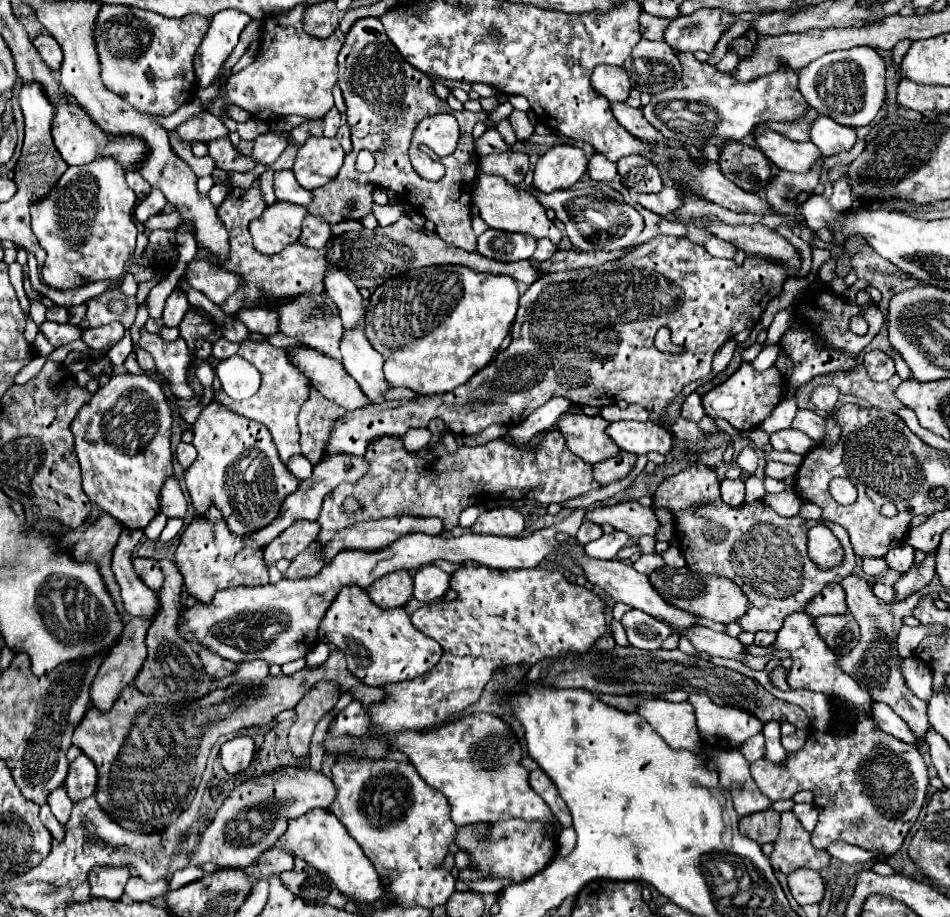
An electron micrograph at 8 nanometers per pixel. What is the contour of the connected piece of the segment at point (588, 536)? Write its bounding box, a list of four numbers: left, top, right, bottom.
[575,521,603,545]

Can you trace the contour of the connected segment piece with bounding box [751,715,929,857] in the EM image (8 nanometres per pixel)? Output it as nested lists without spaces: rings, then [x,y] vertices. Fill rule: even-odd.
[[[867,715],[851,723],[849,735],[843,739],[809,731],[805,747],[789,753],[783,767],[759,759],[751,763],[751,777],[771,801],[791,799],[801,789],[813,791],[813,803],[819,811],[819,823],[811,835],[813,847],[827,849],[835,841],[845,841],[863,849],[883,851],[885,857],[903,845],[929,789],[927,767],[919,749],[883,735]]]

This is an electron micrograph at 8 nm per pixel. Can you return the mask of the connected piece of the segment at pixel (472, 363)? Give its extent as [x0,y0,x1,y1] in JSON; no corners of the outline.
[365,265,519,395]

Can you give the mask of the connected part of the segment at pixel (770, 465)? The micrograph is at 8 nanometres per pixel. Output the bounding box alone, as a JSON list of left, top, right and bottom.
[765,461,795,479]

